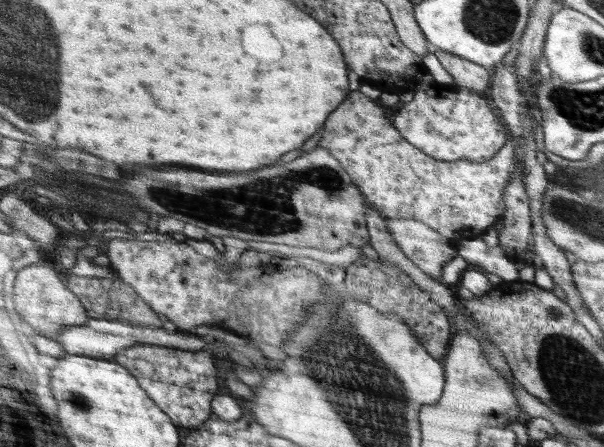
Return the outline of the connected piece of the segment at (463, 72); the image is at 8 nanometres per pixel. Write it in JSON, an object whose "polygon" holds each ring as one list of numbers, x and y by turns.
{"polygon":[[439,48,431,49,430,54,438,57,444,70,454,78,452,87,461,87,484,95,488,88,490,80,487,68,481,64,466,60,461,56,456,56,451,52,440,50]]}

